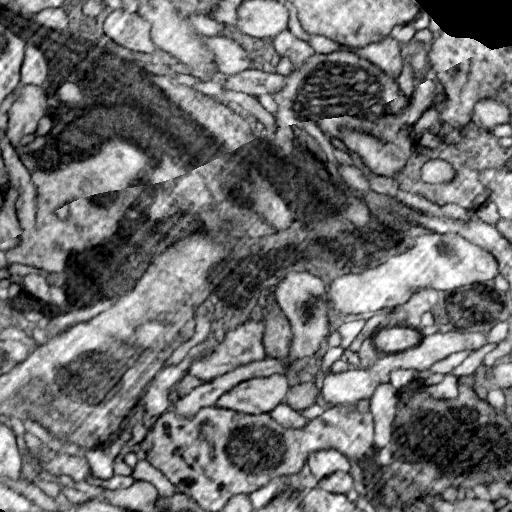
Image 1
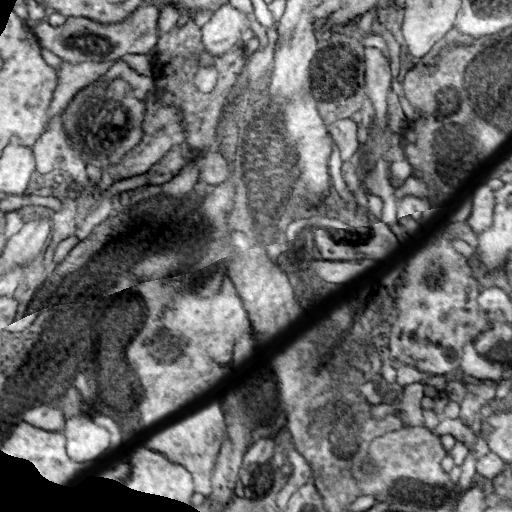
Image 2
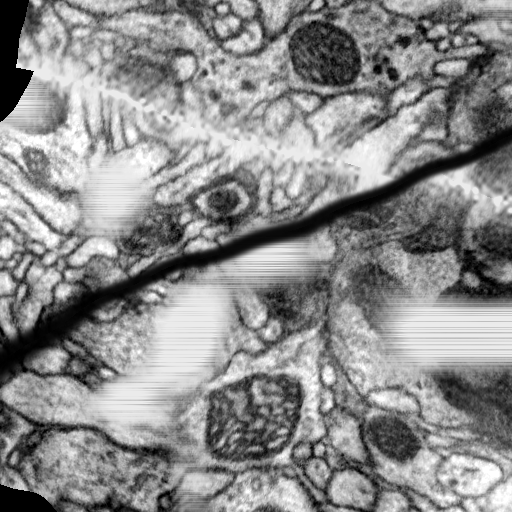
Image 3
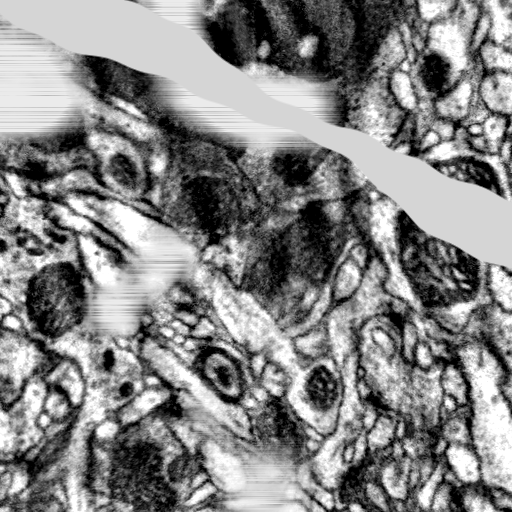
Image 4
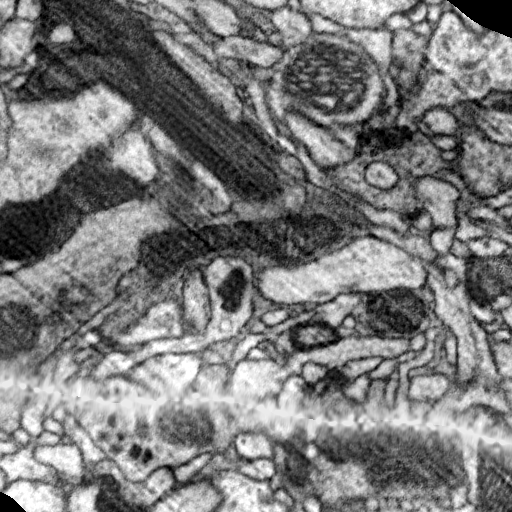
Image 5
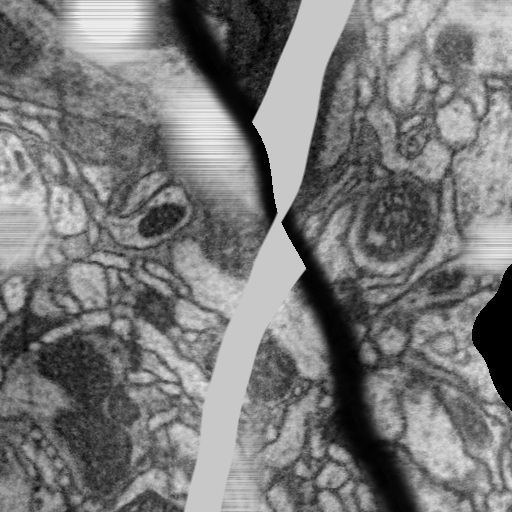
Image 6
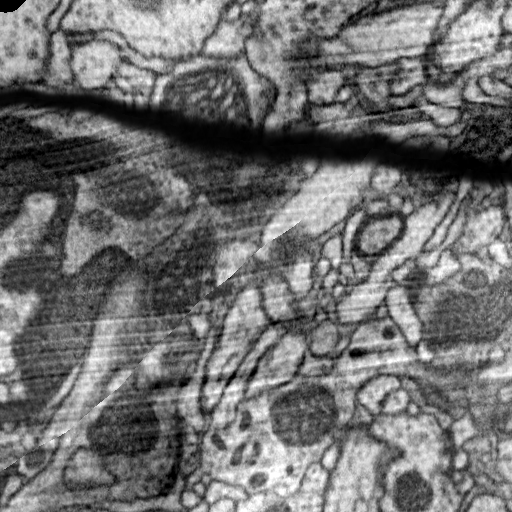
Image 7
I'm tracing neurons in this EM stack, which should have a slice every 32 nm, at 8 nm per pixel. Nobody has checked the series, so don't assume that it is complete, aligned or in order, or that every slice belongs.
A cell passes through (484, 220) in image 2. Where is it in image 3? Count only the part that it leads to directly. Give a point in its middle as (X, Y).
(222, 27)

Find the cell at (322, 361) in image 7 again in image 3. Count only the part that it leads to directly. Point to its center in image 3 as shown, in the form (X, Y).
(308, 103)

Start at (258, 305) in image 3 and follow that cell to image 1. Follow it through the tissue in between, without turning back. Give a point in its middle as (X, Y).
(358, 181)

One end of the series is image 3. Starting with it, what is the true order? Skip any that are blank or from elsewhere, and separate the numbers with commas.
3, 4, 7, 1, 5, 6, 2

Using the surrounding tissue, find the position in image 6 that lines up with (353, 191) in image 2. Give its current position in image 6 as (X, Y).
(154, 277)

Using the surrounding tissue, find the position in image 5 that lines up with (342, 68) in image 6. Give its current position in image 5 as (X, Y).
(169, 45)

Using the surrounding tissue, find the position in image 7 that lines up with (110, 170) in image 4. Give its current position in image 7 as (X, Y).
(174, 370)

